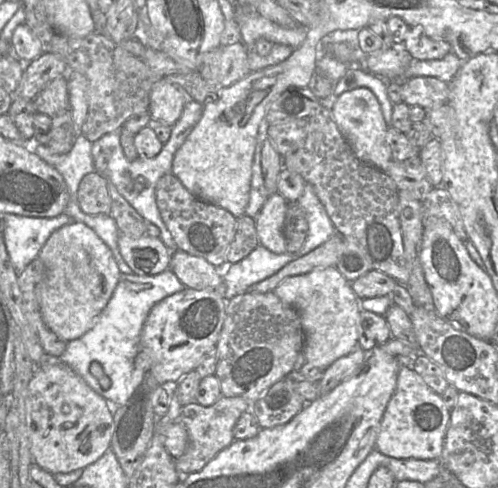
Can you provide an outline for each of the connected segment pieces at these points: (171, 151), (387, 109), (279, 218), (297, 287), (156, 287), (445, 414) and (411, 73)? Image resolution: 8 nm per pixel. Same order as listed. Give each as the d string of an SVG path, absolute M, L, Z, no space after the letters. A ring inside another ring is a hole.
M189 99L183 108L180 118L172 126L172 132L171 132L169 140L163 144L163 148L160 151L160 153L155 158L152 158L152 159L142 159L138 157L134 161L129 161L126 158L123 152L123 149L121 147L120 131L114 131L114 132L108 133L104 135L103 137L101 137L100 139L98 139L97 141L95 141L94 143L92 143L91 153L92 153L93 161L94 161L95 172L98 172L102 176L104 176L107 180L111 181L111 183L117 188L118 192L146 220L146 222L153 223L155 226L159 228L160 230L159 238L166 245L166 247L170 250L171 258L172 258L173 252L179 249L160 215L160 212L159 212L159 209L156 203L156 194L155 194L156 183L162 176L172 172L172 163L173 163L173 158L174 158L176 151L184 143L187 136L191 133L195 125L200 121L202 113L203 113L203 104L195 100Z
M349 67L346 73L339 79L333 91L333 98L345 91L358 87L366 87L373 92L378 99L387 126L391 126L393 103L387 95L387 81L371 73L366 68Z
M275 193L269 196L255 218L259 244L275 254L287 251L284 235L287 203L280 193Z
M335 268L315 269L307 274L285 278L274 290L274 293L287 305L293 307L299 314L304 332L303 355L306 362L325 370L337 359L348 355L358 346L358 322L360 317L359 299L353 292L351 282Z
M170 268L154 276L120 272L119 283L95 325L80 338L67 342L59 360L78 374L106 402L116 407L125 405L146 374L135 368L134 361L140 351L141 333L149 312L157 303L184 288L184 284ZM93 362L98 362L110 379L109 389L103 389L91 374L90 365Z
M401 366L395 392L381 420L375 448L385 456L396 459L439 460L449 420L450 410L441 395L432 391L414 370Z
M452 51L441 59L418 60L412 57L403 79L430 76L449 84L458 73L461 65L462 61Z

